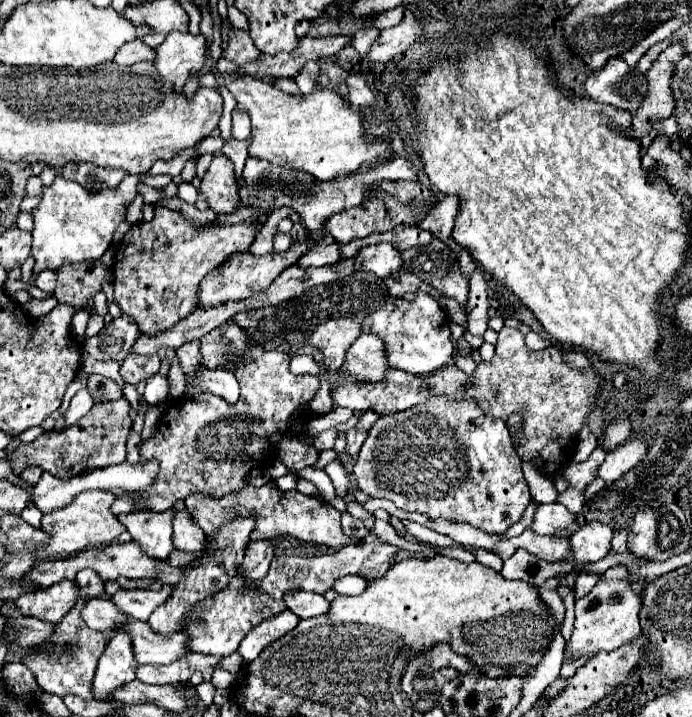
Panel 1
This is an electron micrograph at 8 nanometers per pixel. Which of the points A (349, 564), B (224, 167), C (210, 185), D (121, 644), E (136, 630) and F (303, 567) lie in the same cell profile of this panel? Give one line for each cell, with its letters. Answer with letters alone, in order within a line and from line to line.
A F
B C
D
E

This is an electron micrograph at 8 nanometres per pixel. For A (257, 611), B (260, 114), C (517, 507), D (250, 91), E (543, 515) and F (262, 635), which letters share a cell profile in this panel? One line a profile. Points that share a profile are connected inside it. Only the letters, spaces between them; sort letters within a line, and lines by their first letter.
A
B D
C
E
F

